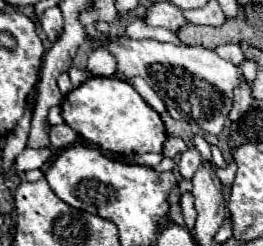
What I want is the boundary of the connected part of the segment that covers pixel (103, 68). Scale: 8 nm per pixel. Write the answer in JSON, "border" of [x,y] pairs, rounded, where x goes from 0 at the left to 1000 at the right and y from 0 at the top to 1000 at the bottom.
{"border":[[[373,187],[350,203],[350,220],[335,228],[335,285],[365,309],[426,309],[441,293],[433,228],[411,220],[403,187]]]}

